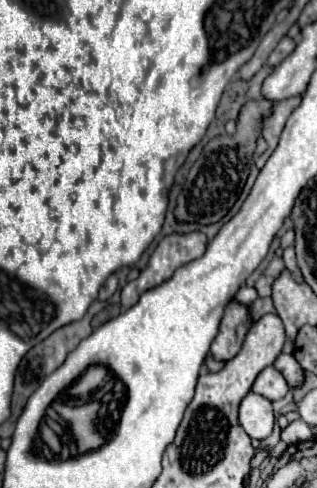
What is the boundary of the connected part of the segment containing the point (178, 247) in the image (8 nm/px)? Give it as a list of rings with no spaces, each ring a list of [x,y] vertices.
[[[202,232],[170,234],[162,238],[150,256],[146,270],[142,270],[134,282],[128,282],[122,288],[122,306],[134,306],[142,292],[160,286],[176,272],[176,268],[194,258],[200,258],[206,252],[206,244],[208,238]]]

